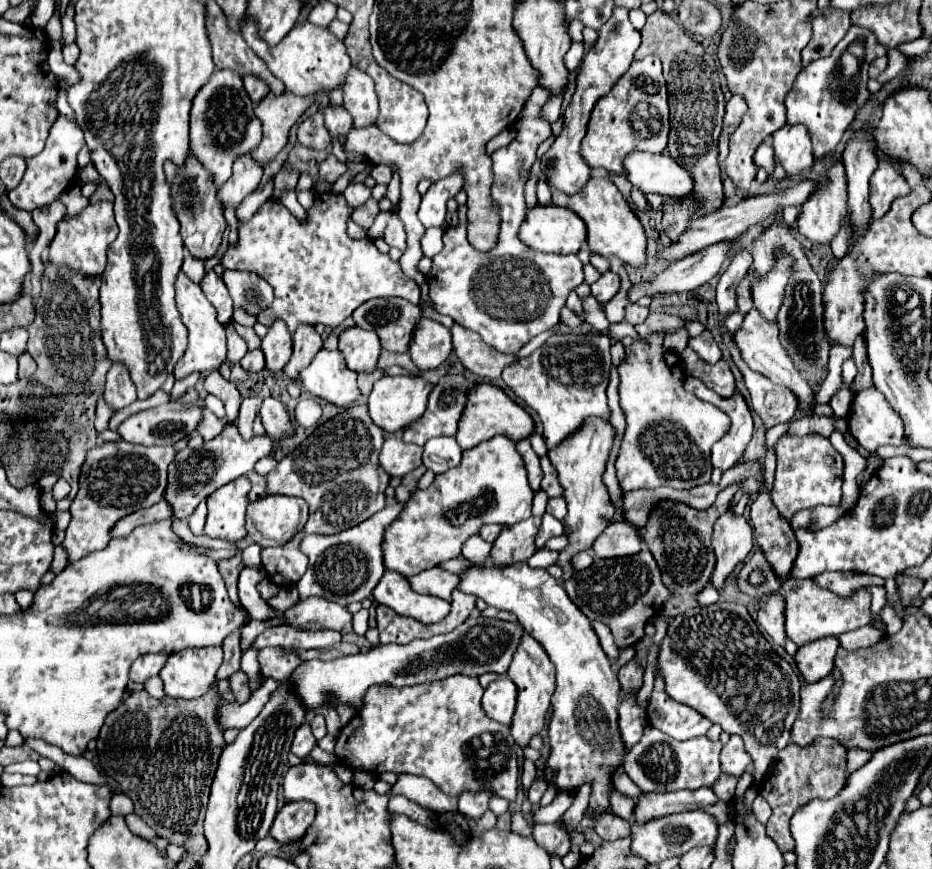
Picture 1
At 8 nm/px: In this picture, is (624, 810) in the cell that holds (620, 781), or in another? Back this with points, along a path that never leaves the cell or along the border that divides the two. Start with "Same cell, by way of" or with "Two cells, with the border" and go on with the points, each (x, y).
Two cells, with the border (613, 790), (620, 791), (621, 793), (624, 793), (625, 795), (628, 795), (629, 797), (632, 797), (634, 800), (636, 800)

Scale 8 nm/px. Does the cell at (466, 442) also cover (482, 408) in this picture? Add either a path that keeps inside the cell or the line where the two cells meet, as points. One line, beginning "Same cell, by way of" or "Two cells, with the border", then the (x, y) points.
Same cell, by way of (471, 425)

